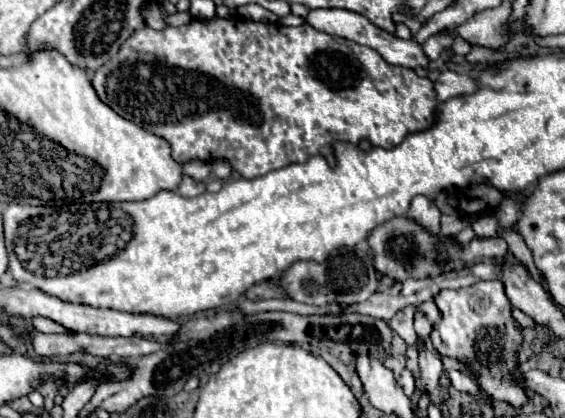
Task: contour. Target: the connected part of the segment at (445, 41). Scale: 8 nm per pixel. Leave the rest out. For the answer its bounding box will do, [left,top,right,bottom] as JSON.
[422,36,452,60]

